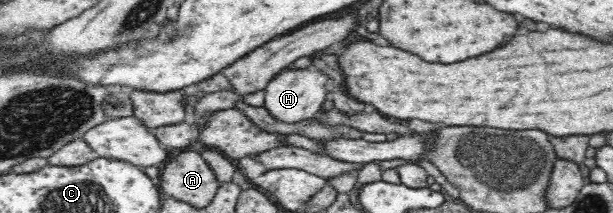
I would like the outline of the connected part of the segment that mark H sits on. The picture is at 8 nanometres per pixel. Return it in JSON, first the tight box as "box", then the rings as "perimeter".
{"box":[264,65,330,123],"perimeter":[[[289,65],[281,69],[265,87],[264,106],[278,119],[285,123],[295,123],[313,118],[322,109],[327,87],[325,83],[330,77],[316,65],[305,68],[291,68]]]}

